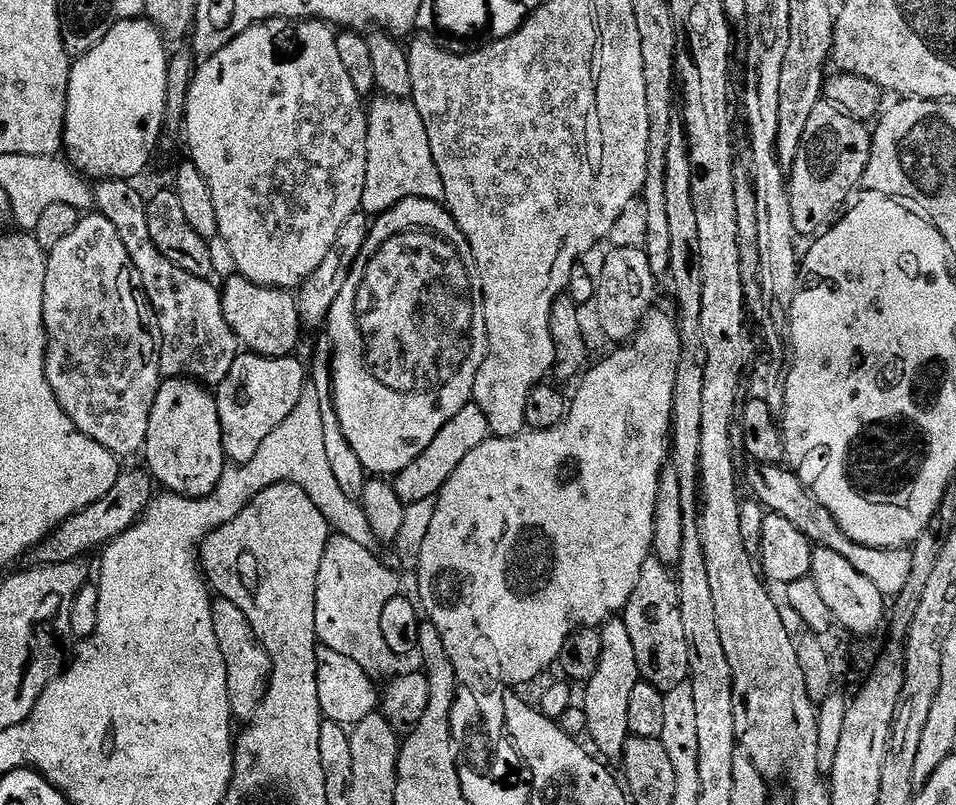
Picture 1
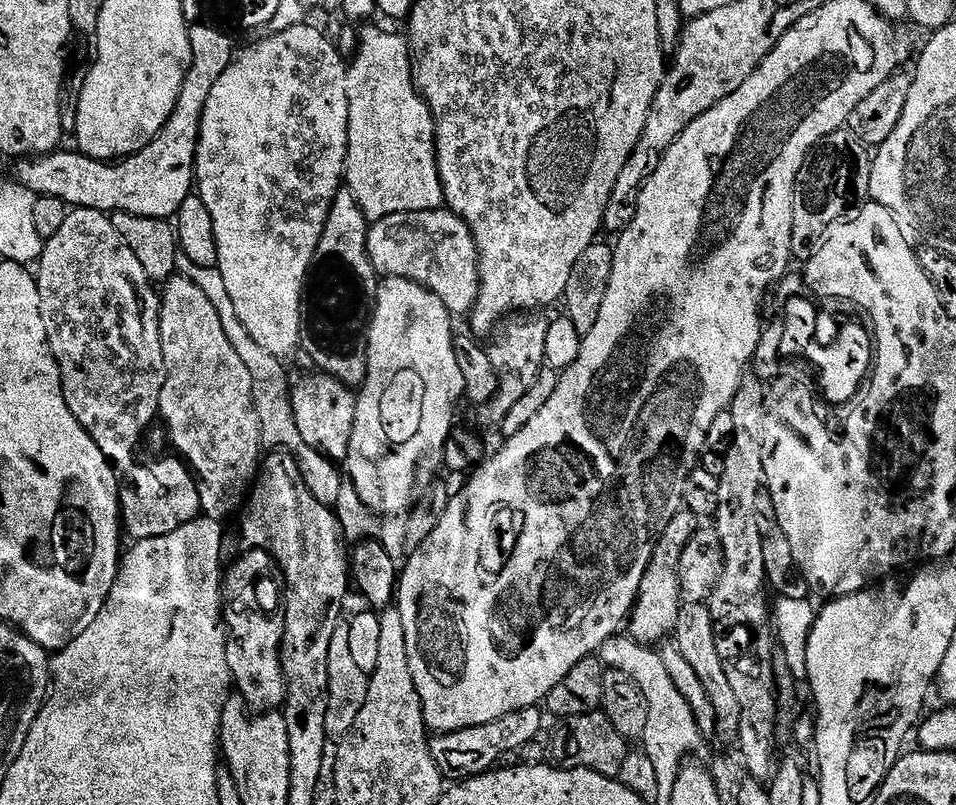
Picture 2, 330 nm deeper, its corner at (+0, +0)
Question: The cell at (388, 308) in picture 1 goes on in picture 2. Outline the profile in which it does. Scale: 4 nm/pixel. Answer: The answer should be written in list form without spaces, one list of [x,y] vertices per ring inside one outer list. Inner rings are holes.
[[[393,276],[379,281],[376,309],[370,313],[368,325],[368,373],[358,392],[366,392],[372,382],[386,382],[392,386],[390,396],[386,394],[386,402],[382,400],[380,404],[374,404],[376,412],[380,412],[376,416],[372,416],[372,392],[357,395],[346,476],[354,482],[354,490],[360,501],[381,518],[402,516],[412,511],[412,507],[428,493],[430,485],[437,483],[439,476],[436,475],[445,467],[443,450],[447,437],[454,429],[452,419],[456,416],[456,403],[464,396],[462,366],[458,366],[452,323],[453,317],[444,303],[421,284]]]

